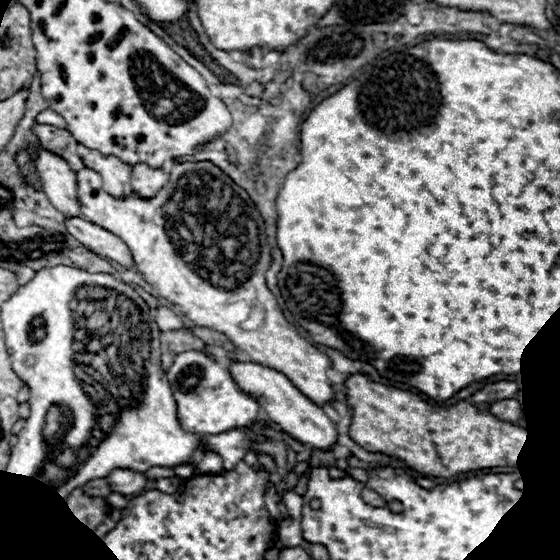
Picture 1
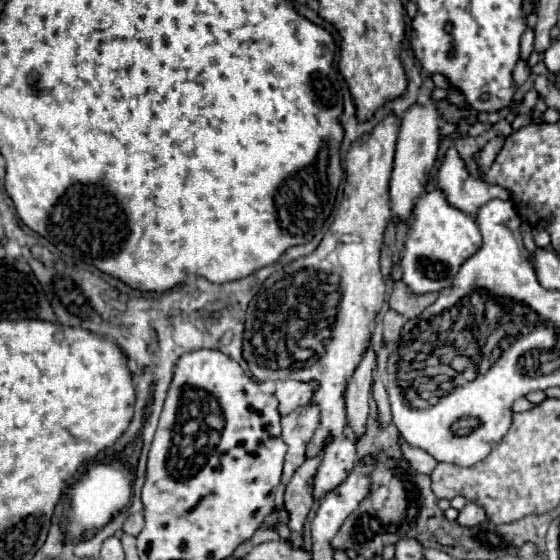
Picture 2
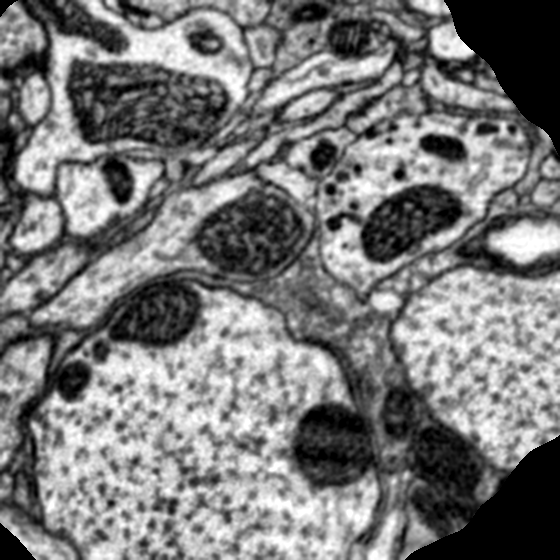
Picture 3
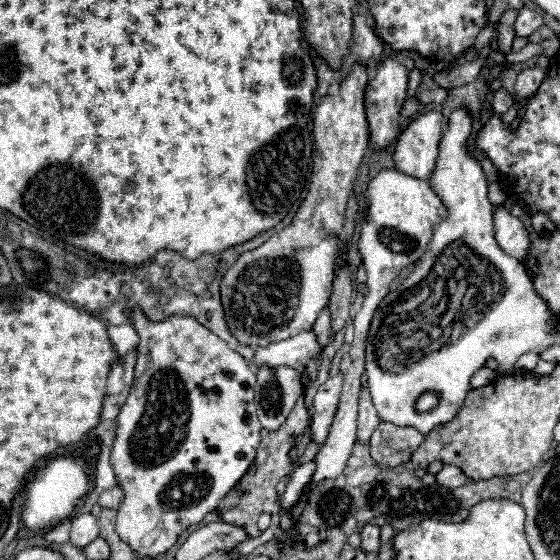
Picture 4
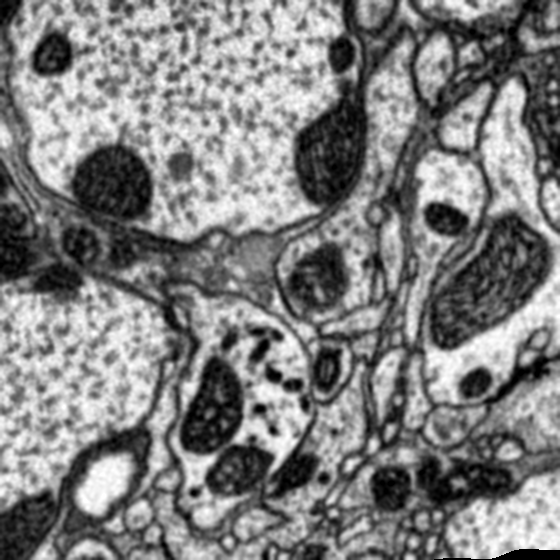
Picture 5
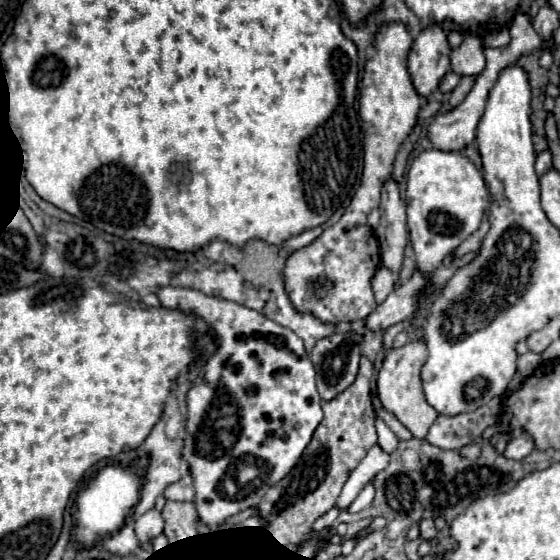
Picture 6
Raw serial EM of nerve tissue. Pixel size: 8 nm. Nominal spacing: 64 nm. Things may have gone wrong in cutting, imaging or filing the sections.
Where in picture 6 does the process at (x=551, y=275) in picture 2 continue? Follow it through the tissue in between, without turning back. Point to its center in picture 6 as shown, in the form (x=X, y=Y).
(x=555, y=202)

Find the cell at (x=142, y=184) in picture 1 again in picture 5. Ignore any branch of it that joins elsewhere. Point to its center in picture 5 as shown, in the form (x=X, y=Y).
(x=362, y=321)

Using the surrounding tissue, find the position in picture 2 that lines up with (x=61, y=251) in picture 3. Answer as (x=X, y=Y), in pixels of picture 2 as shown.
(x=421, y=177)

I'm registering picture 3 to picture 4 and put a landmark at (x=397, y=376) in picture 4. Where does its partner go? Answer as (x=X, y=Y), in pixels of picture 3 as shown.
(x=215, y=84)

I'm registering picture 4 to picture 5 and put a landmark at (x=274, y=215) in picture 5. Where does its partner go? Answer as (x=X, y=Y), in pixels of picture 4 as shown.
(x=223, y=234)

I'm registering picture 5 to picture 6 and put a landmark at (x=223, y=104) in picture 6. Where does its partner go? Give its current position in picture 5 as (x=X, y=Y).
(x=226, y=95)

